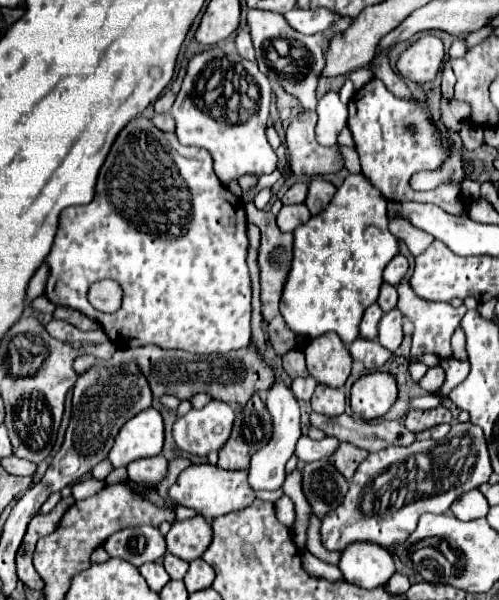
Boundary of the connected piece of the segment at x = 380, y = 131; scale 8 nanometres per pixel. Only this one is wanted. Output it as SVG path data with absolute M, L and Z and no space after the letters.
M371 79L363 89L355 91L349 101L349 129L361 159L361 171L389 201L423 201L433 203L447 213L465 215L469 205L467 199L463 199L459 185L445 183L433 191L413 191L409 187L409 177L413 173L437 169L449 157L449 151L439 147L437 129L429 121L429 115L427 103L397 99L379 79Z

